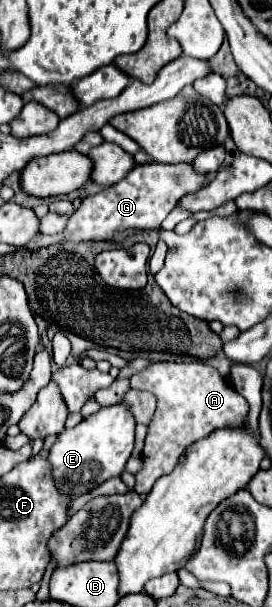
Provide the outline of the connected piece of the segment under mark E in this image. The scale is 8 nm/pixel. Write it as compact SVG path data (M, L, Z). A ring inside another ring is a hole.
M123 404L101 408L97 414L91 414L75 428L65 428L57 442L49 450L49 464L55 486L59 494L77 498L93 488L101 486L105 480L119 476L125 470L127 458L131 456L135 440L135 420Z

